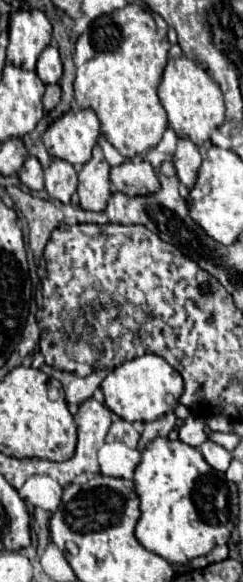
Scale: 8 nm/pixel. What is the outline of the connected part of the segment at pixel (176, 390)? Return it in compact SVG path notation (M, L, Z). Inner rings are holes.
M143 354L139 358L133 358L115 370L109 372L109 376L103 380L101 390L105 394L105 404L123 420L127 422L147 422L157 420L159 416L171 412L183 394L183 378L181 374L165 362L157 354Z

